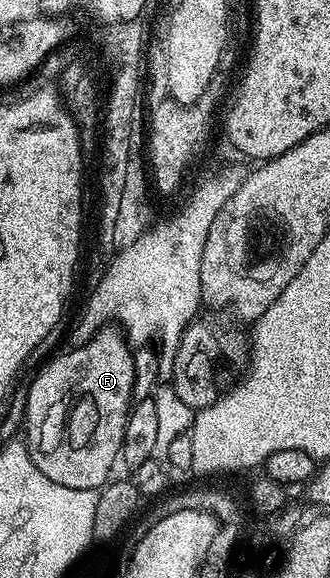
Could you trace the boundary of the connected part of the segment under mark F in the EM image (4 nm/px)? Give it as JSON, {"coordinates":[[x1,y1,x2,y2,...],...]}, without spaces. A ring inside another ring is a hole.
{"coordinates":[[102,329,90,334,87,342,72,349,74,351,51,360,34,377,29,387,29,396,25,399,23,442,31,461,35,461,35,469,39,469,43,477,51,477,55,485,67,485,67,489,97,491,110,482,113,462,118,462,121,453,135,379,133,351,124,334,117,329]]}

